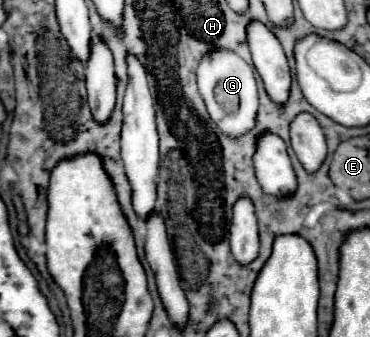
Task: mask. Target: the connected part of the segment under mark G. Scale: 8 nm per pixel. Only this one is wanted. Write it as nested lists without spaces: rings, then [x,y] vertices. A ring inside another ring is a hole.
[[[231,49],[209,51],[207,55],[203,55],[197,67],[197,85],[211,119],[223,133],[235,137],[247,133],[255,125],[255,113],[257,113],[255,71],[249,63],[245,63],[243,57],[235,55]]]

